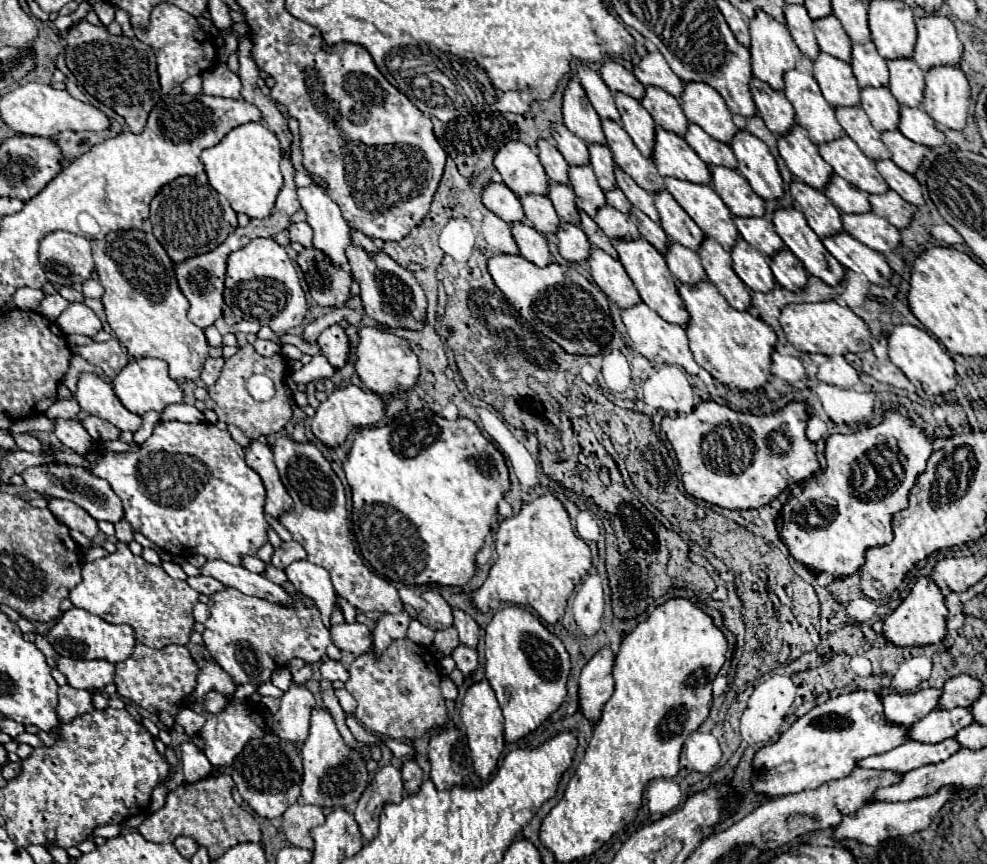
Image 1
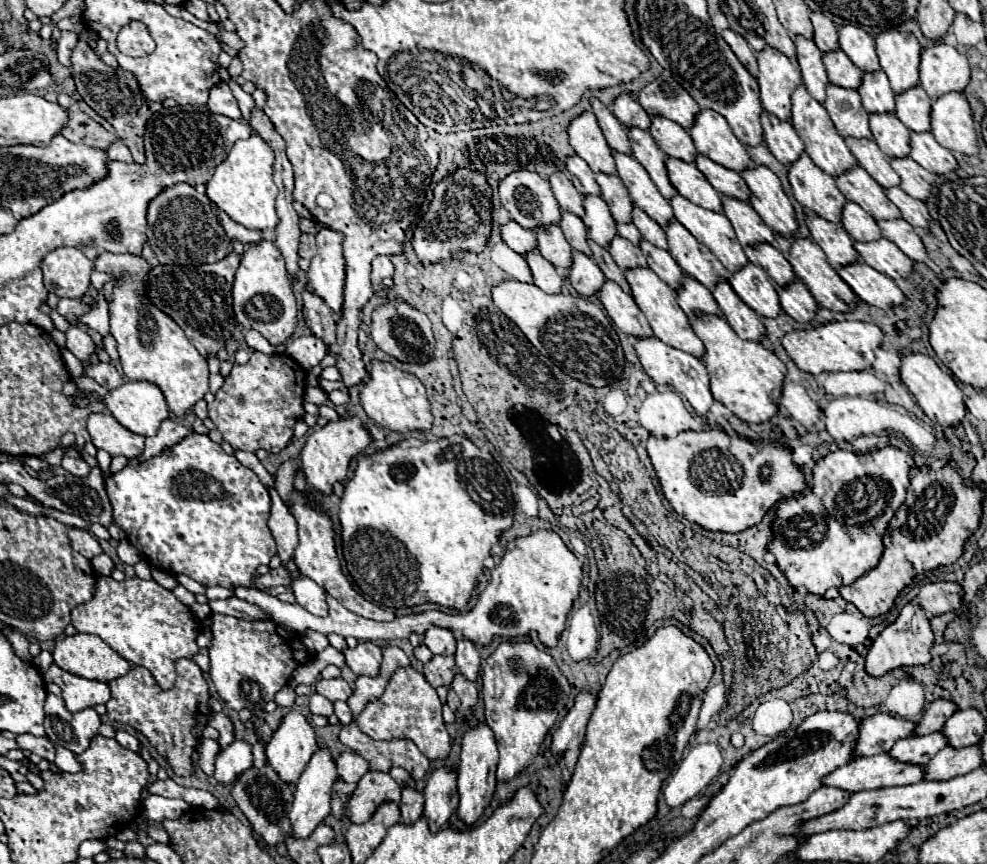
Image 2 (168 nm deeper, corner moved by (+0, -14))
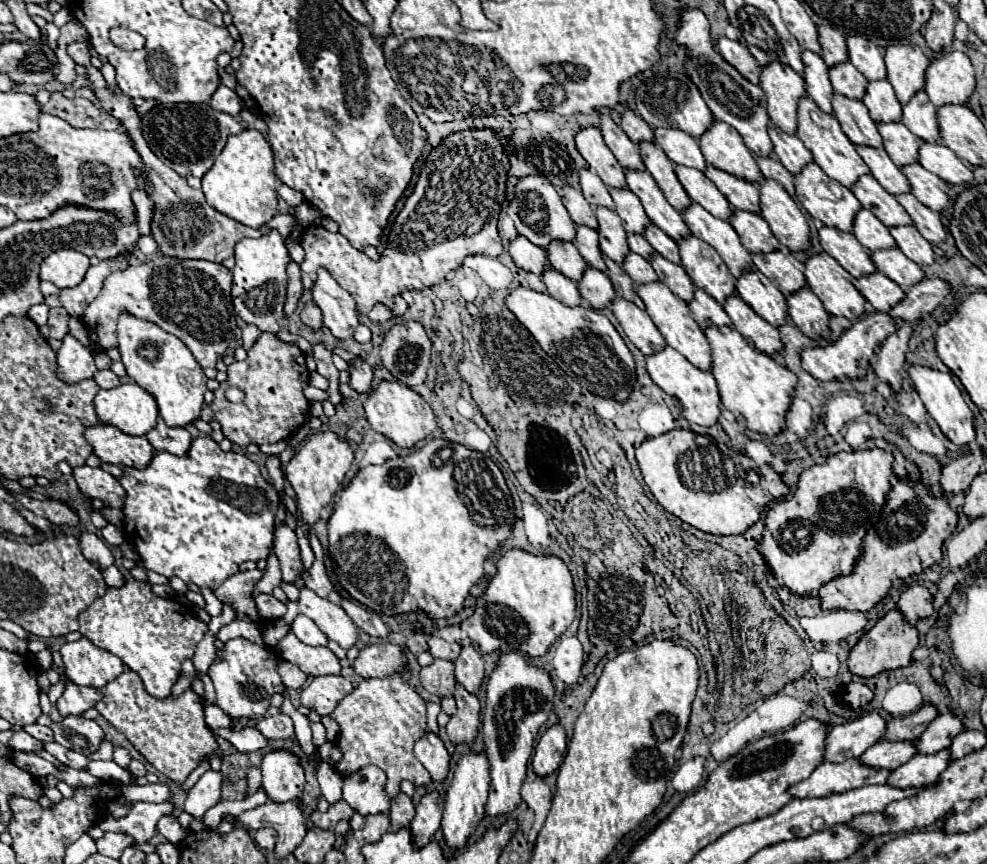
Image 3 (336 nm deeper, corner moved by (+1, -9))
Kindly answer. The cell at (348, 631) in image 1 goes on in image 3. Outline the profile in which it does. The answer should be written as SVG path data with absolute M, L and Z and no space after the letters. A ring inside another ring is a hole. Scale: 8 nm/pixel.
M367 644L353 662L353 670L363 678L385 678L405 666L401 646Z

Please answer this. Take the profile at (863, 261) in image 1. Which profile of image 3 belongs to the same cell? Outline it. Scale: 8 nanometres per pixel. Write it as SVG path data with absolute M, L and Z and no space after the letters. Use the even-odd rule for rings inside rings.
M873 272L861 278L851 278L851 282L871 302L871 306L877 312L889 312L897 302L905 298L905 292L881 272Z

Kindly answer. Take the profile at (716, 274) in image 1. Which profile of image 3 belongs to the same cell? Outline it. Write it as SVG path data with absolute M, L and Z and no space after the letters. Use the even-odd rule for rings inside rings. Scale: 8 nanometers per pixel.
M731 294L725 298L723 302L725 312L729 314L729 318L733 320L733 328L757 350L765 352L765 354L773 354L773 352L781 352L781 340L777 334L777 328L771 326L769 322L765 322L761 316L753 314L753 310L749 310L749 306L745 306L745 302L741 302L741 298L737 294Z

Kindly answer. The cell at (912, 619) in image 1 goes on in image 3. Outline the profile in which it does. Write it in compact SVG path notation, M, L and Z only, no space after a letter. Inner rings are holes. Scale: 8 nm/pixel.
M895 608L891 612L887 612L859 642L857 646L851 650L849 654L849 670L857 676L863 676L863 678L871 678L879 672L885 672L885 670L895 670L895 668L903 668L903 666L909 666L913 660L911 660L911 654L913 650L919 646L919 632L917 628L907 622L903 618L903 614Z

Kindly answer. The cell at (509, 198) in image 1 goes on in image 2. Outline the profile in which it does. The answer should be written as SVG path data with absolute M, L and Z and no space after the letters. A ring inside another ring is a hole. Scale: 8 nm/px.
M510 221L510 223L502 225L500 231L502 231L502 239L506 241L506 245L512 251L516 251L518 255L526 255L536 249L536 233L520 227L518 223Z

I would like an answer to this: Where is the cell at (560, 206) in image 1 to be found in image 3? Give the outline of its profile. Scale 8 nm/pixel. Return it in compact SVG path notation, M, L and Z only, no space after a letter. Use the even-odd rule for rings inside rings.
M577 226L577 234L573 244L577 246L579 254L585 258L587 264L595 266L597 270L605 272L605 262L603 262L603 254L597 246L597 232L589 226Z

